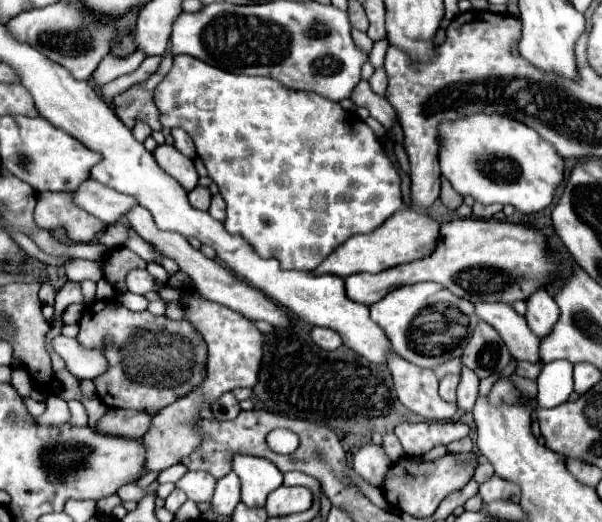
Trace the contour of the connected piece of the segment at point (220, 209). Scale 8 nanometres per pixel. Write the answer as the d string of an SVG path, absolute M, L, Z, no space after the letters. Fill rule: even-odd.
M218 194L218 196L214 196L212 198L212 206L210 206L210 210L208 210L216 220L220 220L220 222L224 222L226 220L226 202L222 200L222 196Z

